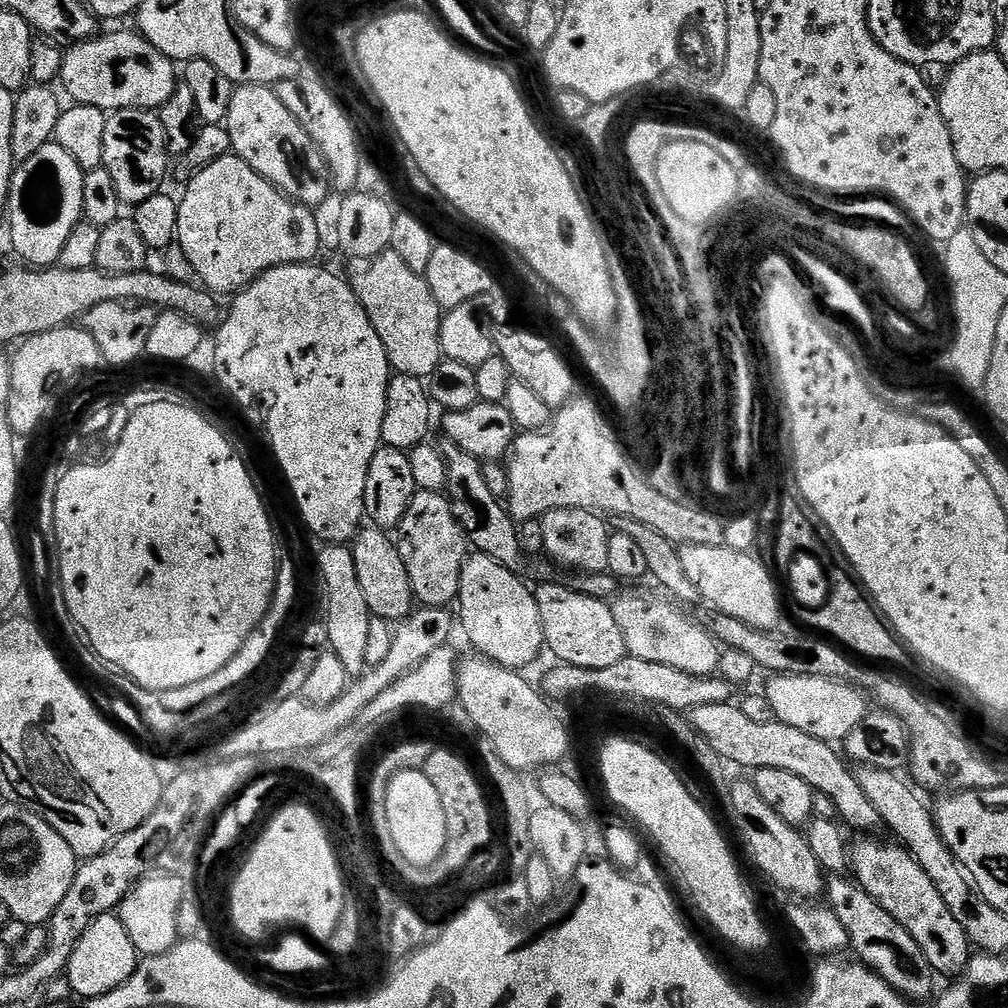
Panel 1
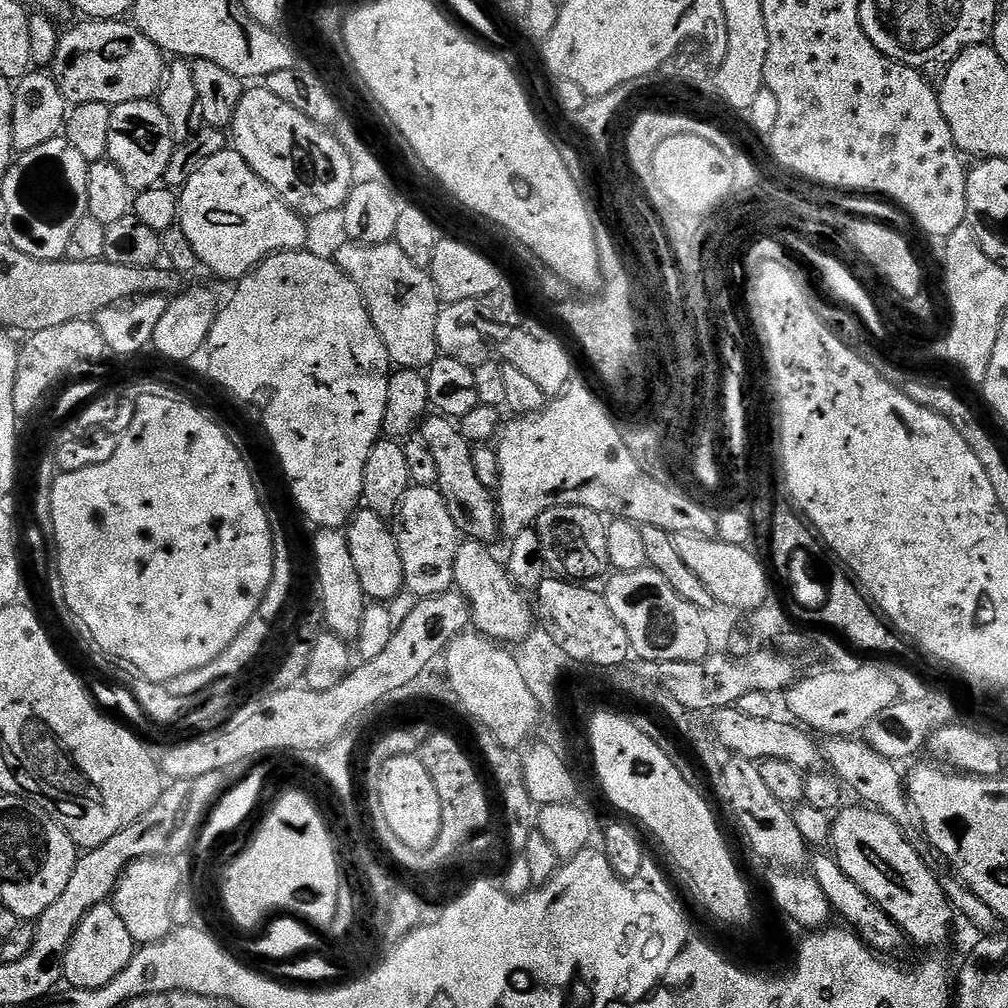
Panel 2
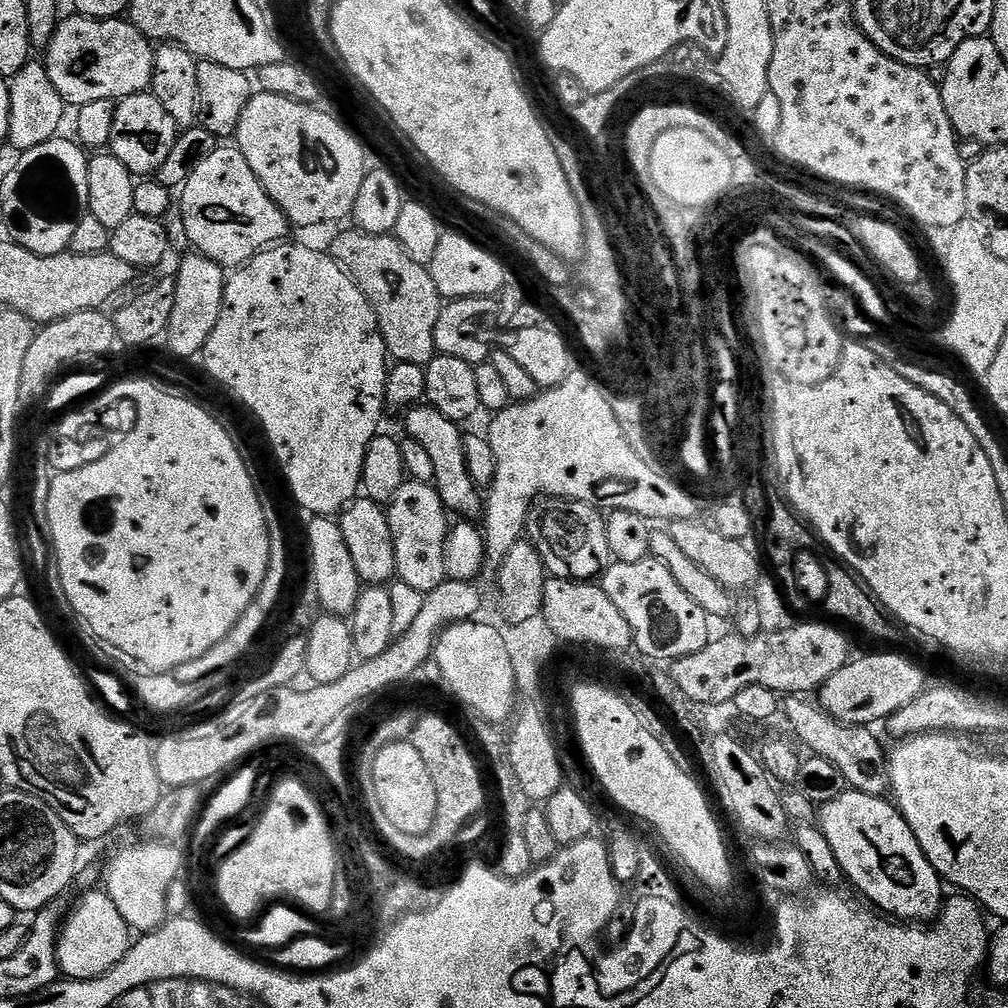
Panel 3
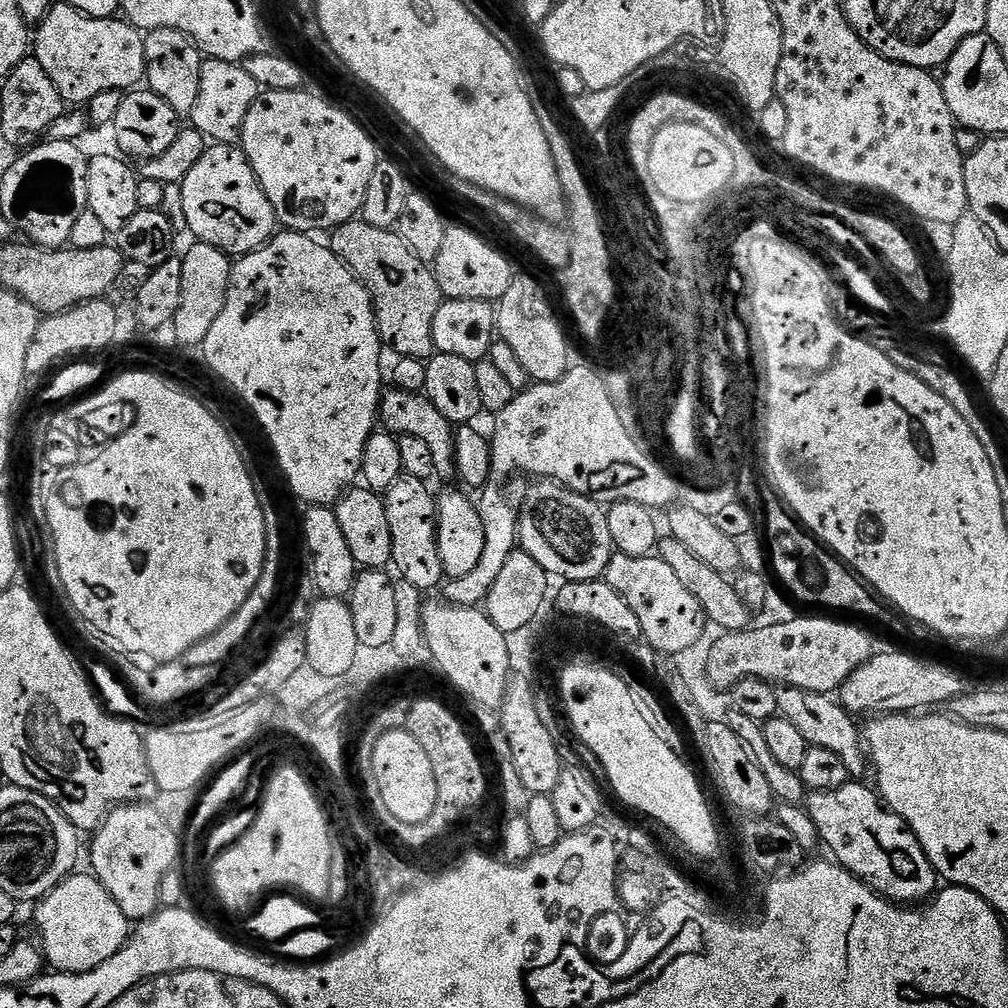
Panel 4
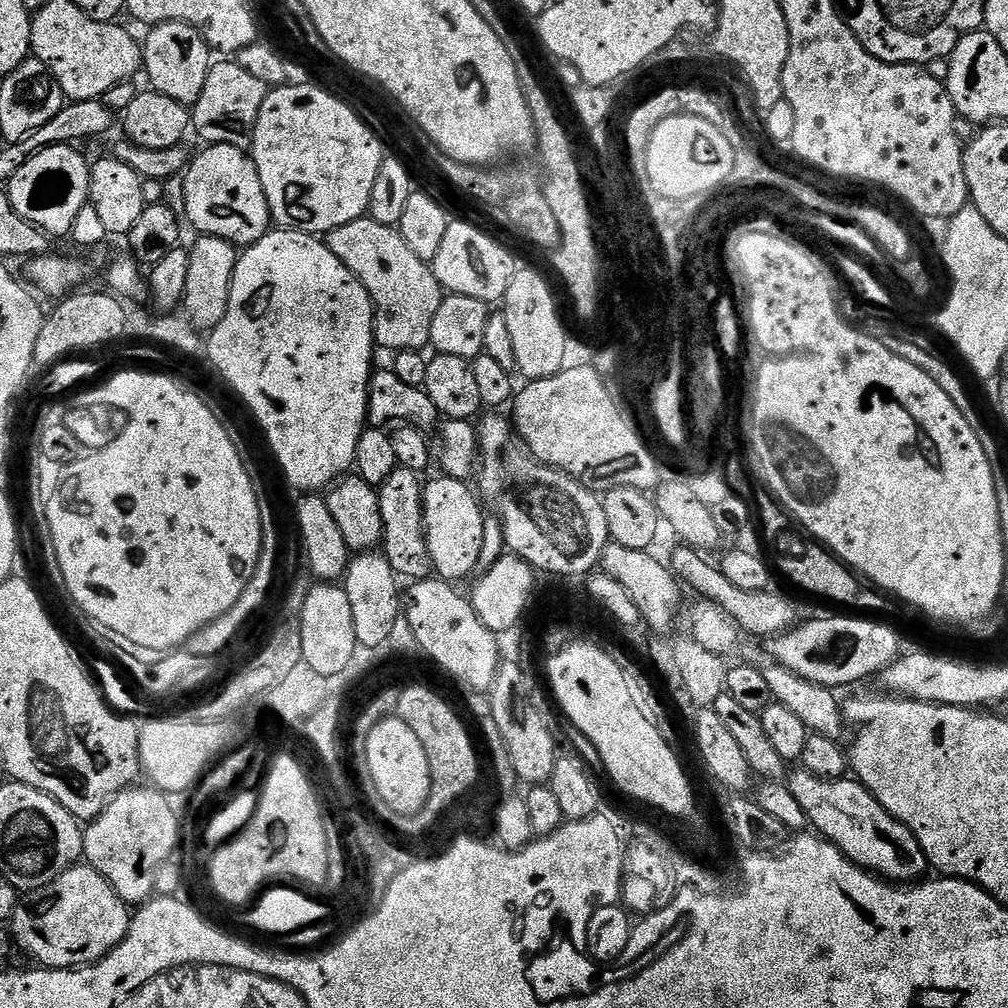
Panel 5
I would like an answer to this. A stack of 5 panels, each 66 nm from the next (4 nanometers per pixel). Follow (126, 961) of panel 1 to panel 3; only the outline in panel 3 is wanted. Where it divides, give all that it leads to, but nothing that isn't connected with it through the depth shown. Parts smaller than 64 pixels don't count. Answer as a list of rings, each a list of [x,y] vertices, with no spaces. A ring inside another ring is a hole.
[[[97,890],[88,892],[67,913],[60,930],[60,940],[56,944],[56,953],[61,973],[70,980],[93,980],[106,974],[122,958],[126,958],[134,943],[134,933],[128,923],[118,914],[118,906],[107,892]]]

